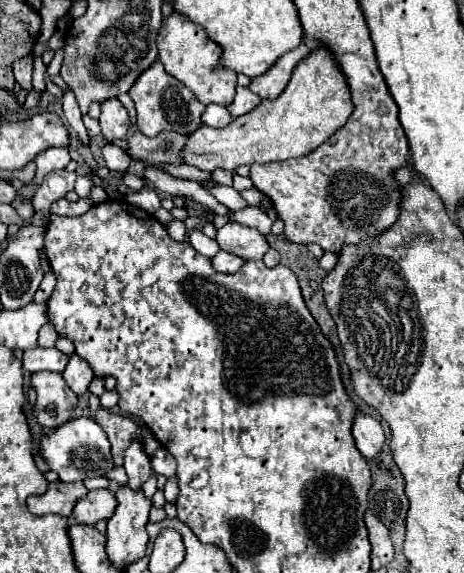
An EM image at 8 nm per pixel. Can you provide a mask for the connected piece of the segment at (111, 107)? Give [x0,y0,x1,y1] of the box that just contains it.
[100,98,130,144]

